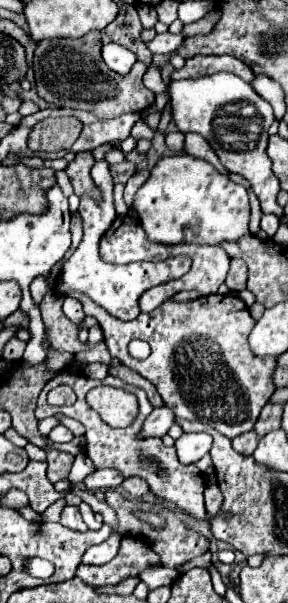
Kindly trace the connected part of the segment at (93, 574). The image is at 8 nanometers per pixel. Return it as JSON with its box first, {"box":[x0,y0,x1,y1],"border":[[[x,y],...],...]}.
{"box":[76,536,160,586],"border":[[[124,536],[120,552],[114,560],[102,566],[80,566],[76,576],[82,578],[90,586],[110,586],[118,584],[130,576],[138,576],[138,572],[148,568],[158,568],[160,558],[148,544],[144,544],[138,538]]]}

